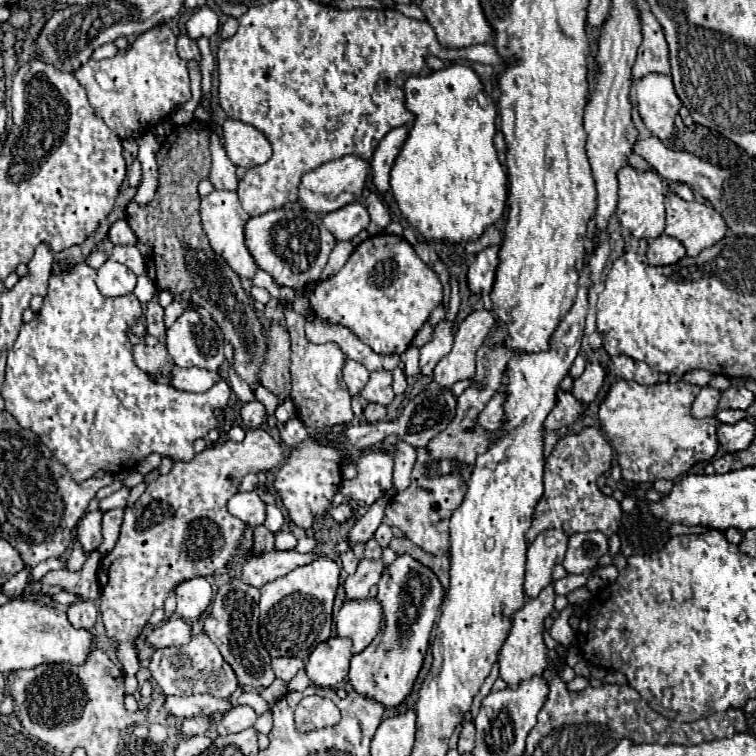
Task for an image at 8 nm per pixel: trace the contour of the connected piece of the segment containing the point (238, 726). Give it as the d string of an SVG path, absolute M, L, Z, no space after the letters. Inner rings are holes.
M236 705L230 713L226 713L226 717L216 725L216 729L220 735L230 735L230 733L238 733L252 727L256 719L258 715L254 713L254 709L246 705Z

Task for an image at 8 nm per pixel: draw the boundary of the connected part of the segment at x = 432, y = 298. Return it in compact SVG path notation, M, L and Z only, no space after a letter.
M380 233L362 241L336 275L312 287L306 287L304 295L310 301L310 309L314 311L314 315L320 317L324 323L348 327L360 341L372 347L378 355L400 355L410 347L412 339L428 321L434 307L442 303L442 283L436 277L436 273L414 253L414 247L404 237Z

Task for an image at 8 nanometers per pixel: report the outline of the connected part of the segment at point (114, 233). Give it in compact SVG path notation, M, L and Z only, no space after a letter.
M122 219L122 221L116 221L112 227L110 227L110 239L112 243L116 245L122 245L122 243L136 243L136 235L134 231L130 229L130 225Z

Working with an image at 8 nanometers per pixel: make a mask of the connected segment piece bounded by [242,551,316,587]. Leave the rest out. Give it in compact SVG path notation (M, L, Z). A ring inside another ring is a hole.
M270 551L260 557L250 557L242 571L242 581L252 587L264 587L266 583L290 573L294 567L310 563L316 553L296 551Z

